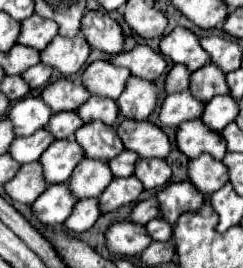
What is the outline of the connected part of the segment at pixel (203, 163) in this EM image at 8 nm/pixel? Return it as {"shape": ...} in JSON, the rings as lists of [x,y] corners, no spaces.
{"shape":[[[207,154],[189,160],[187,174],[189,182],[195,184],[195,188],[205,196],[217,192],[227,182],[227,168],[223,168],[223,162],[211,160]]]}

